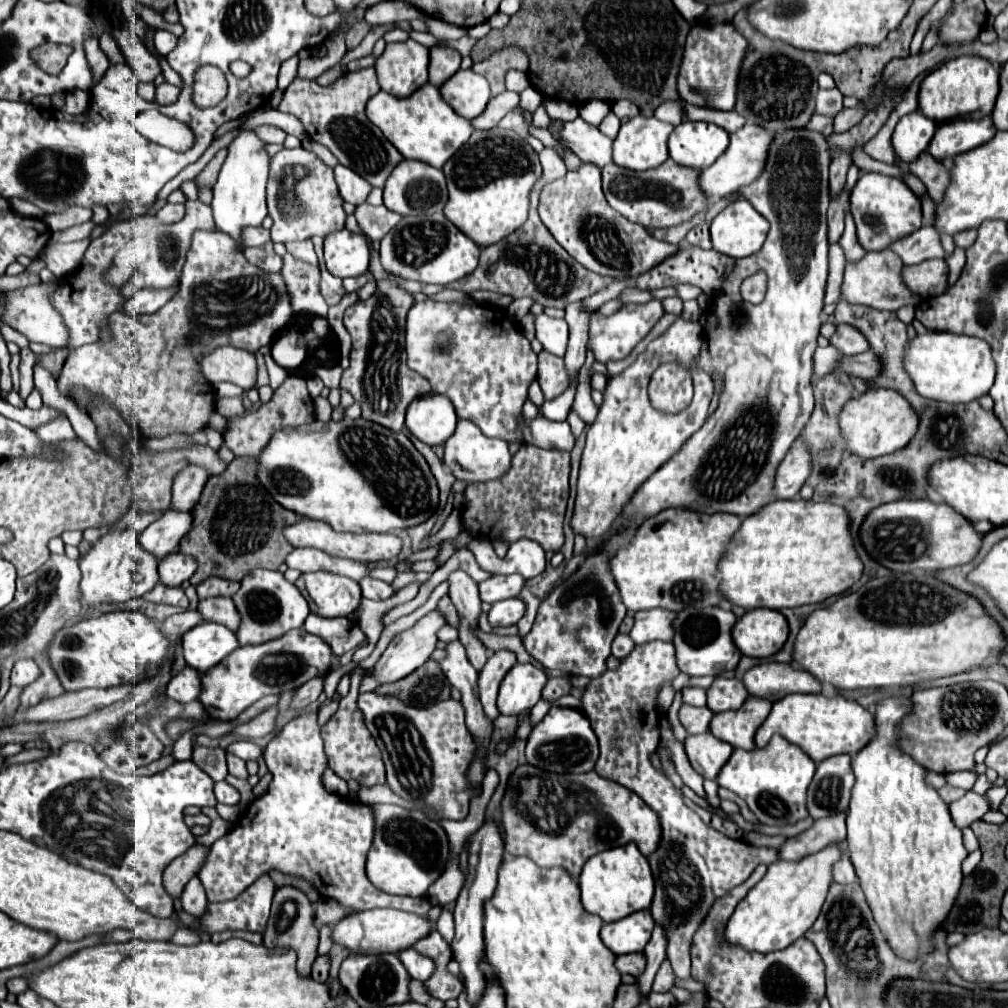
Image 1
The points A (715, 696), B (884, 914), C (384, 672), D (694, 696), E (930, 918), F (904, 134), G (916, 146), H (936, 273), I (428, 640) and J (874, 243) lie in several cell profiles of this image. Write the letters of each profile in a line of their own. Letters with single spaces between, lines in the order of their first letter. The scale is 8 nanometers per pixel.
A
B E
C I
D
F G
H
J

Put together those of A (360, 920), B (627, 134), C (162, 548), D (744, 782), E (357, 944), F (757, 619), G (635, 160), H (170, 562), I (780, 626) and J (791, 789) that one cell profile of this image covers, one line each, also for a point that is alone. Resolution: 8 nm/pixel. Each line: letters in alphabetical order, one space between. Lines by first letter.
A E
B G
C
D J
F I
H

